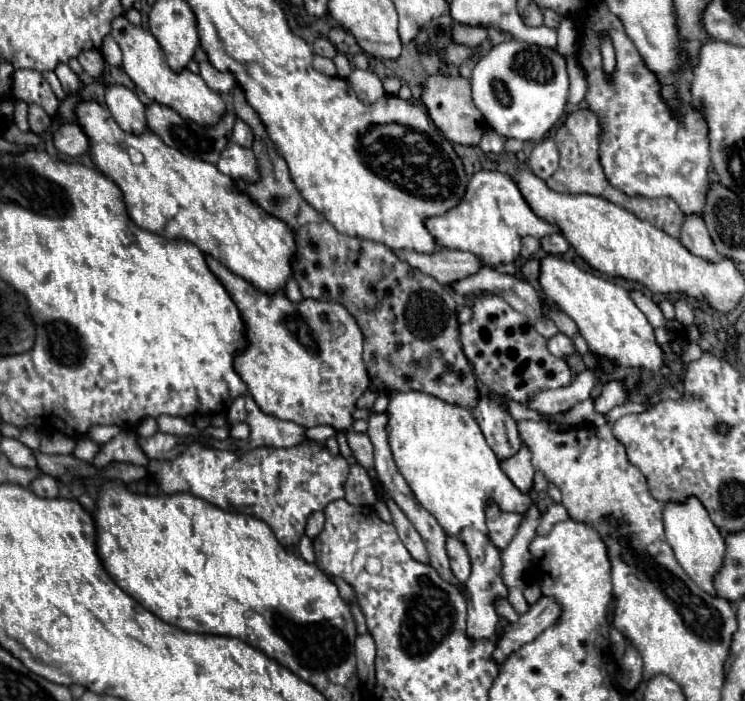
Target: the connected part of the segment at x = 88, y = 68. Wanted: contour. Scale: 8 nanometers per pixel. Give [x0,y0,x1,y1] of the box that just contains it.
[79,50,105,78]

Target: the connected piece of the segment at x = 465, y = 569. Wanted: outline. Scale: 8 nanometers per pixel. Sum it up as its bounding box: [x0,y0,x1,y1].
[447,538,471,584]

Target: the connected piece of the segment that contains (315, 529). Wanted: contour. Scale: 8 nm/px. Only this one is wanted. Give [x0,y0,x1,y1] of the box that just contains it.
[305,512,325,538]

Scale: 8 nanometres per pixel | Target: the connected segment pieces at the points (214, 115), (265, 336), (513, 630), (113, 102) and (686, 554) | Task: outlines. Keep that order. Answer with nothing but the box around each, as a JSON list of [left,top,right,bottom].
[[111,16,225,126],[205,256,371,430],[493,596,561,662],[105,86,147,134],[663,496,725,594]]

